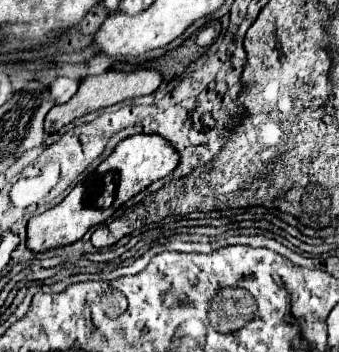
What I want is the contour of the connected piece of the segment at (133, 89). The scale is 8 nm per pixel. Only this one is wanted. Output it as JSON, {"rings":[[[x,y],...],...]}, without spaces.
{"rings":[[[140,68],[134,72],[116,72],[116,70],[106,70],[104,74],[98,76],[86,76],[78,88],[78,94],[74,94],[66,104],[58,104],[54,106],[46,120],[44,120],[44,130],[48,134],[60,130],[64,124],[70,124],[74,118],[80,118],[92,110],[100,110],[112,104],[118,104],[126,98],[134,98],[134,96],[146,96],[152,94],[154,90],[158,90],[158,86],[162,84],[162,74],[158,74],[158,70],[148,70],[148,68]]]}

